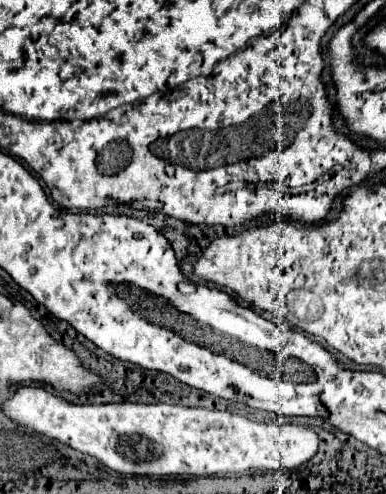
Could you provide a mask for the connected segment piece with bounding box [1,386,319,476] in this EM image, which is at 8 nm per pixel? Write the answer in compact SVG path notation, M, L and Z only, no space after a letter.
M21 386L1 408L13 422L37 430L47 438L55 438L71 448L95 456L107 468L127 476L213 476L213 474L241 474L249 470L285 470L297 468L311 460L319 450L319 436L307 426L295 424L263 424L231 412L217 412L205 408L185 408L171 404L69 404L63 398L39 388Z

